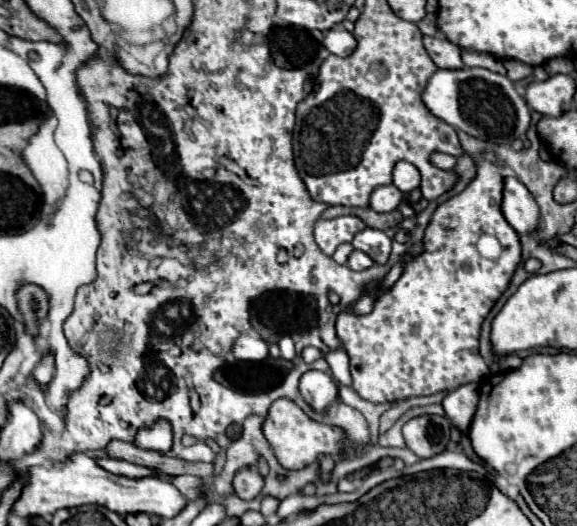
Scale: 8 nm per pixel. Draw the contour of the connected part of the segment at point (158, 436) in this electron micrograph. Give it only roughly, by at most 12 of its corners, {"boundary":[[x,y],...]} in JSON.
{"boundary":[[157,421],[137,433],[135,445],[165,453],[173,441],[171,425]]}

